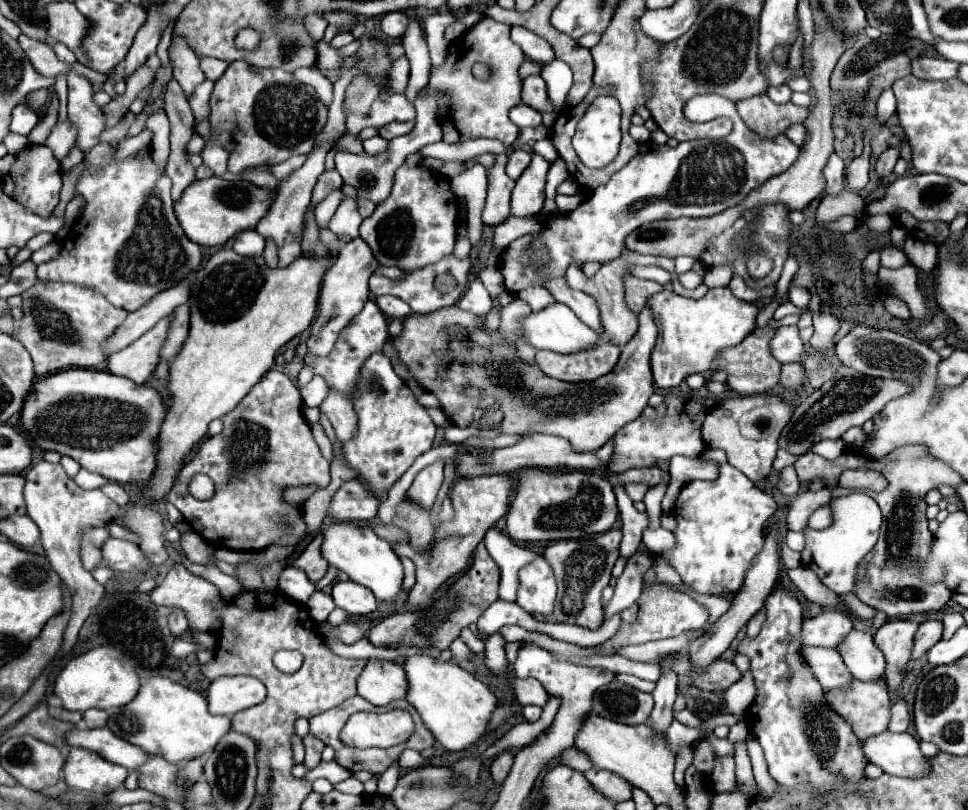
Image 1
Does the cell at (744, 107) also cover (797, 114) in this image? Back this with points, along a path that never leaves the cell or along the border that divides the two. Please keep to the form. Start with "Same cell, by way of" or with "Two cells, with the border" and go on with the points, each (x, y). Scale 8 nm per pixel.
Same cell, by way of (771, 113)

